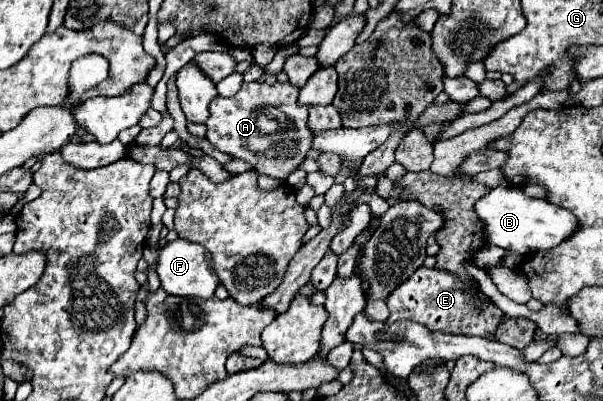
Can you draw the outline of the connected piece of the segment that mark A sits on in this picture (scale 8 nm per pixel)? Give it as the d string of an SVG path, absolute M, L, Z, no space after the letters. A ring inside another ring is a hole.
M250 82L250 84L242 84L242 88L230 96L230 98L222 98L216 96L210 106L210 116L204 122L206 124L206 138L212 142L212 146L216 146L220 152L226 152L234 158L240 158L244 162L248 162L256 172L266 174L270 178L282 180L286 182L286 178L300 168L300 164L308 158L308 150L312 148L312 132L308 128L308 108L298 108L298 90L292 84L272 84L268 86L266 82L258 84L258 82ZM274 108L282 114L286 114L288 122L280 120L280 116L274 112Z

